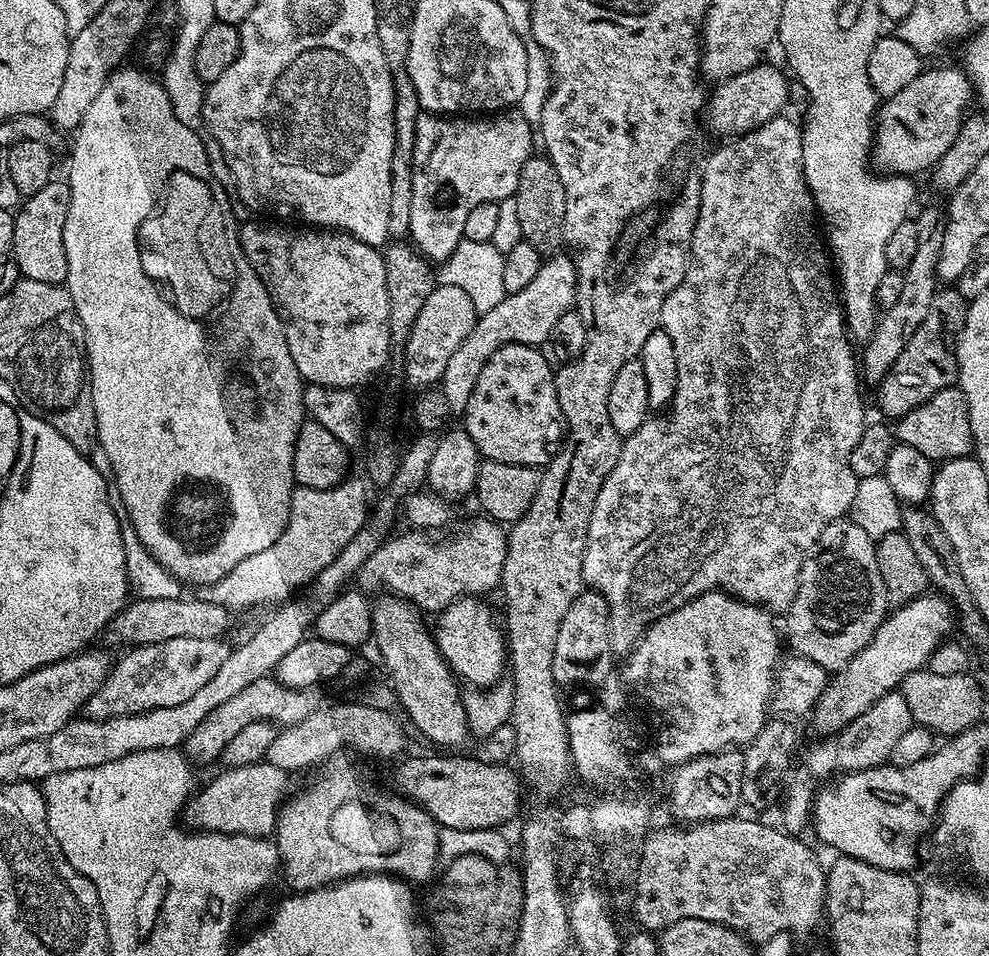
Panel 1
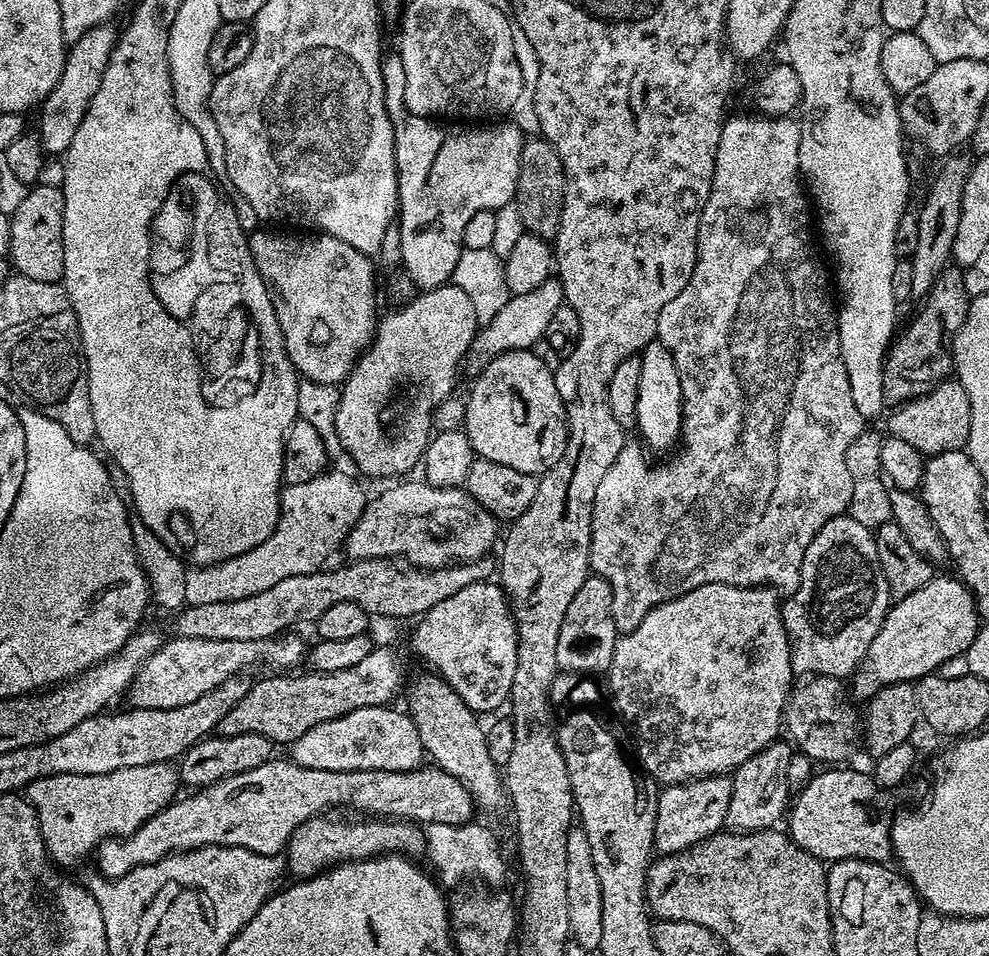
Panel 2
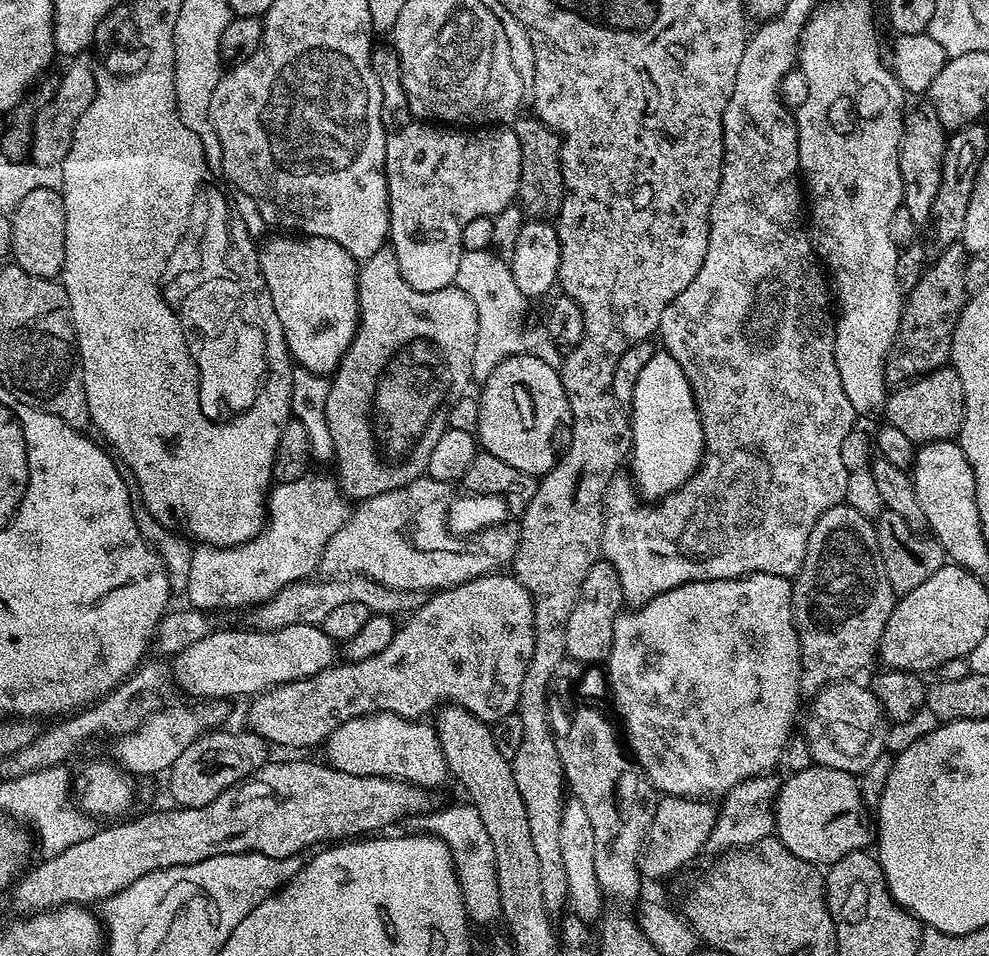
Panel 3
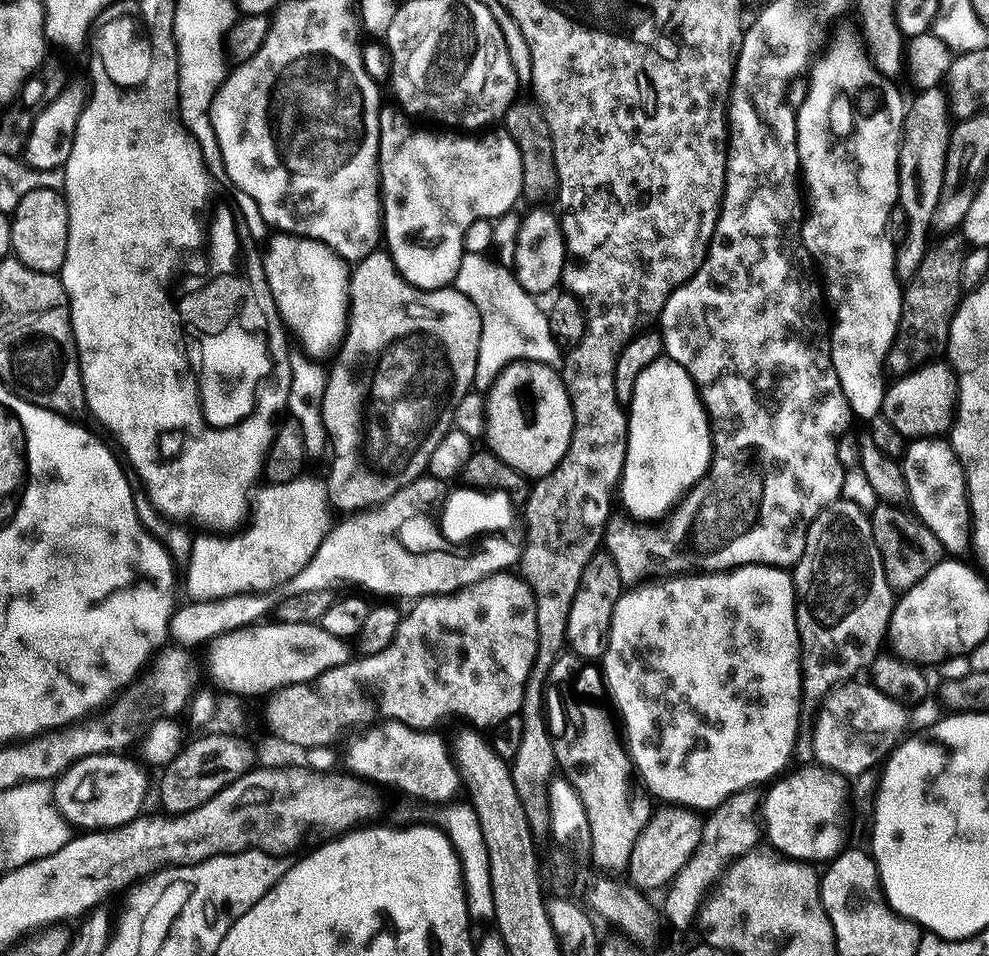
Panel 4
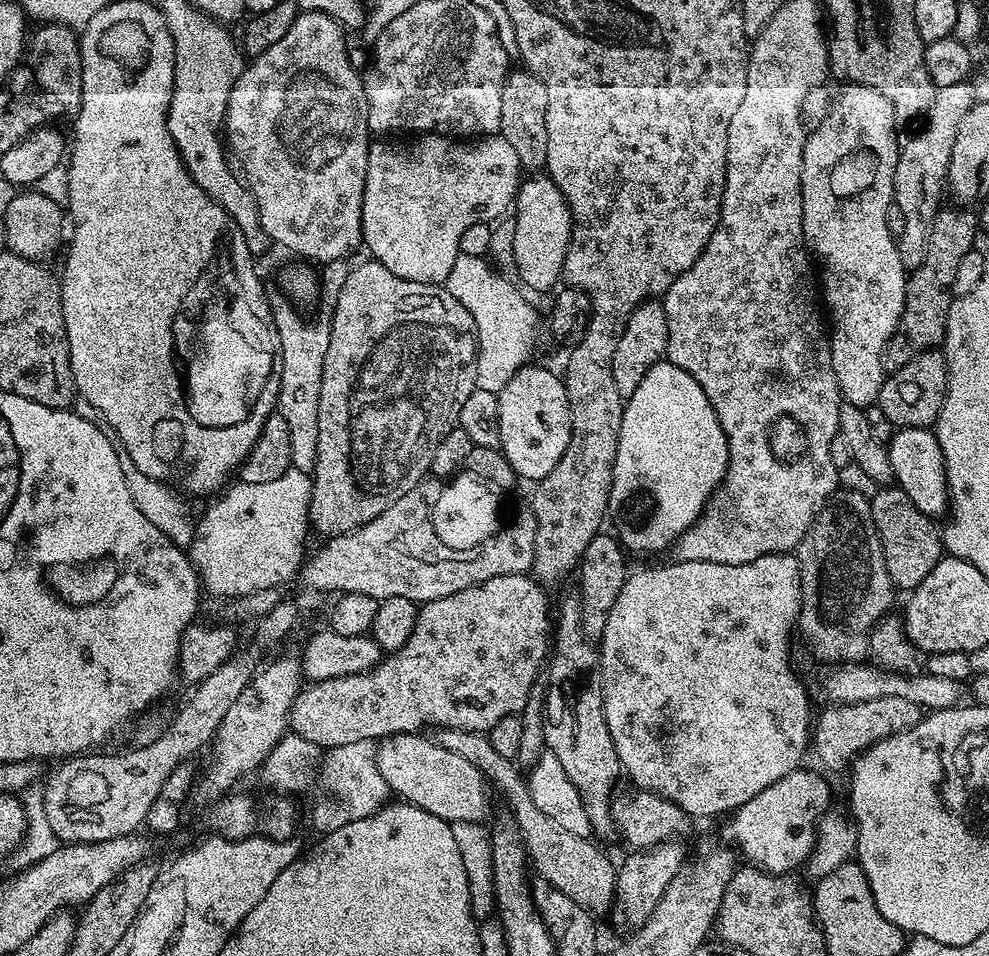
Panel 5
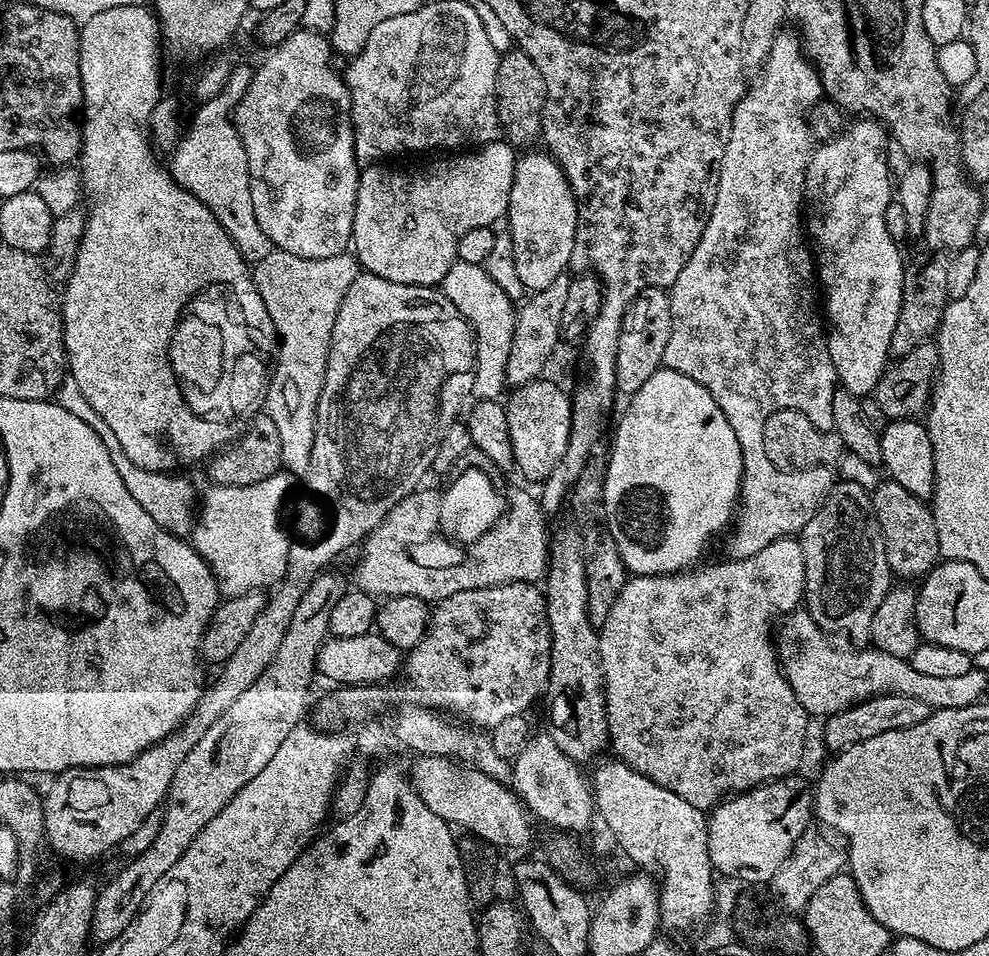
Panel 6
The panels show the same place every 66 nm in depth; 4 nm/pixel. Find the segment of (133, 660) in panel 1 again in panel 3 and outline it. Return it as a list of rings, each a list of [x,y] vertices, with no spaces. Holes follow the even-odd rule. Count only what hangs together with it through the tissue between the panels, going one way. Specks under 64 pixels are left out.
[[[315,624],[286,626],[273,632],[216,632],[209,631],[198,642],[186,646],[176,653],[171,661],[172,672],[176,675],[176,684],[184,692],[196,696],[192,698],[233,698],[232,696],[251,697],[266,688],[275,688],[277,684],[289,684],[295,680],[305,680],[317,676],[322,670],[333,667],[338,656],[337,645],[324,633],[323,627]]]

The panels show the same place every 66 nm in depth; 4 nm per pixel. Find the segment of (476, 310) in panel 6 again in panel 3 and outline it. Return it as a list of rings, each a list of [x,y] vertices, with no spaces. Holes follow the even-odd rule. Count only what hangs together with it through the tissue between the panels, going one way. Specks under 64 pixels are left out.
[[[487,248],[463,252],[458,262],[455,287],[460,288],[462,294],[474,302],[474,310],[478,310],[478,342],[474,346],[472,363],[473,381],[484,381],[507,356],[531,354],[542,358],[546,366],[557,370],[564,365],[561,349],[554,347],[551,340],[543,335],[520,336],[518,320],[524,310],[526,297],[514,283],[511,263],[505,257]]]

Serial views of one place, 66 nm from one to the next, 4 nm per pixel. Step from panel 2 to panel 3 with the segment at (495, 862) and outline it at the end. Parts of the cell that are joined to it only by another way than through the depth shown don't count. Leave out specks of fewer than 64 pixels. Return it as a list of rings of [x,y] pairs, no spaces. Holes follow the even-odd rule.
[[[471,804],[452,806],[444,810],[406,815],[398,822],[390,822],[382,830],[386,837],[406,837],[432,835],[448,849],[452,867],[463,895],[464,909],[467,910],[471,923],[488,924],[501,915],[501,895],[498,894],[497,867],[494,863],[494,846],[482,824],[478,812]]]

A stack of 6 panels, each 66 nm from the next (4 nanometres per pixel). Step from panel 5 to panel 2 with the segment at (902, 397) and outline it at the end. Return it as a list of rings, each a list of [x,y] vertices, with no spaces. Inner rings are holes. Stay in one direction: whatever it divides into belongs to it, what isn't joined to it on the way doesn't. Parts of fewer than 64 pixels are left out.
[[[949,378],[918,398],[897,404],[887,413],[888,432],[914,446],[925,458],[943,452],[958,452],[967,445],[970,434],[970,398],[959,380]]]

